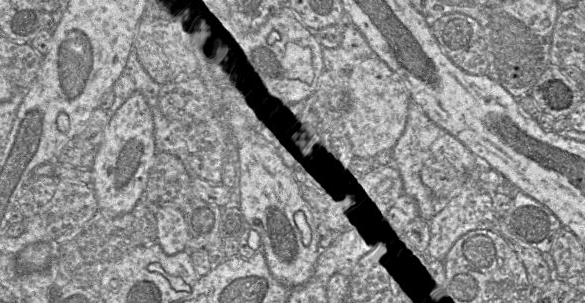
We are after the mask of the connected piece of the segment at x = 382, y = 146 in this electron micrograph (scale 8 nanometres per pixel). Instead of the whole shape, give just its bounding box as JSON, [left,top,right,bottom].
[343,56,410,160]

